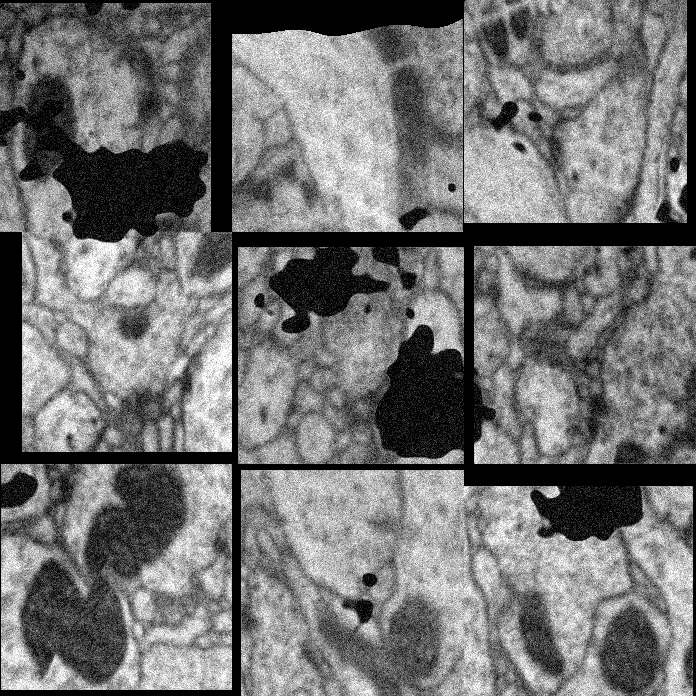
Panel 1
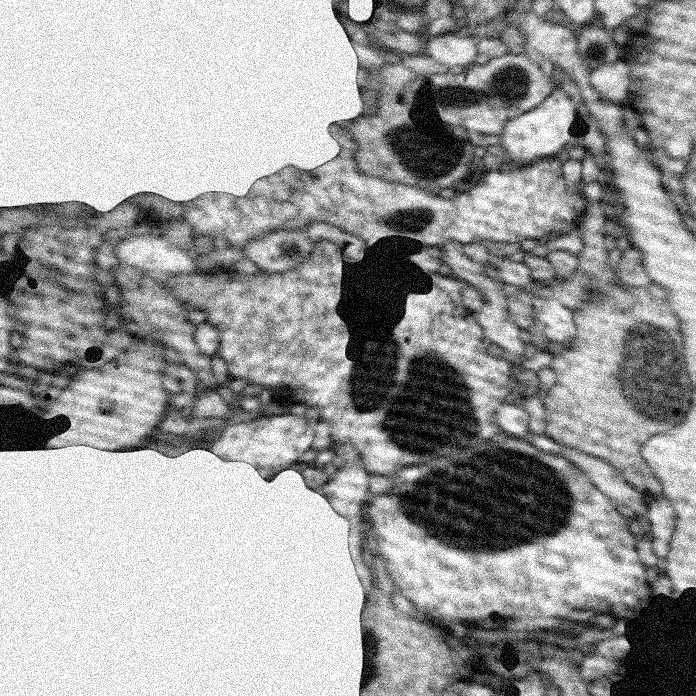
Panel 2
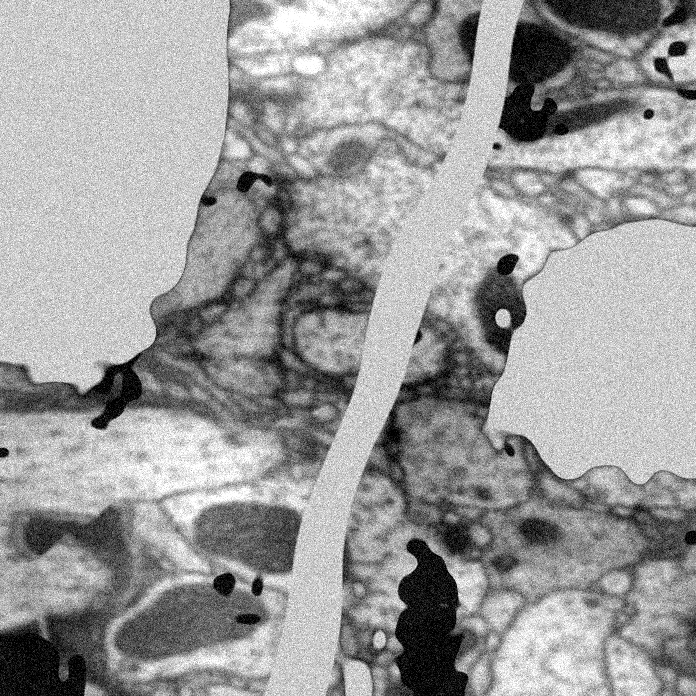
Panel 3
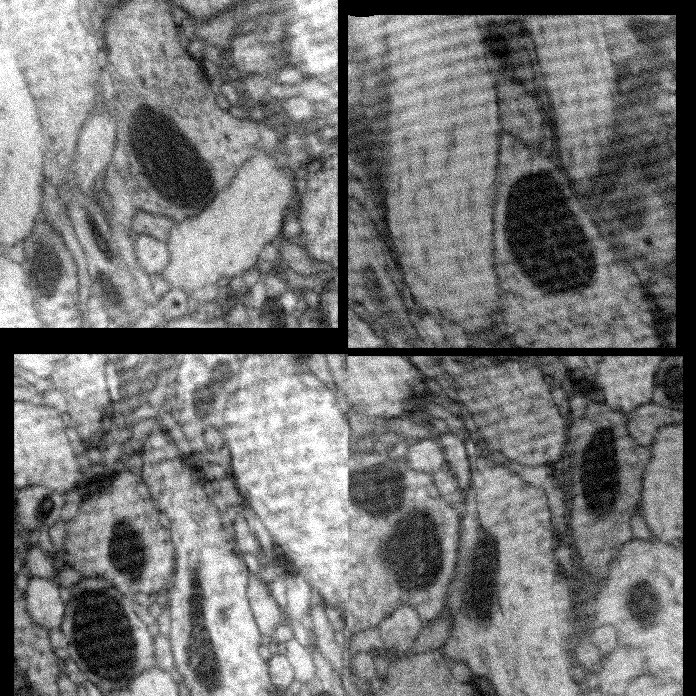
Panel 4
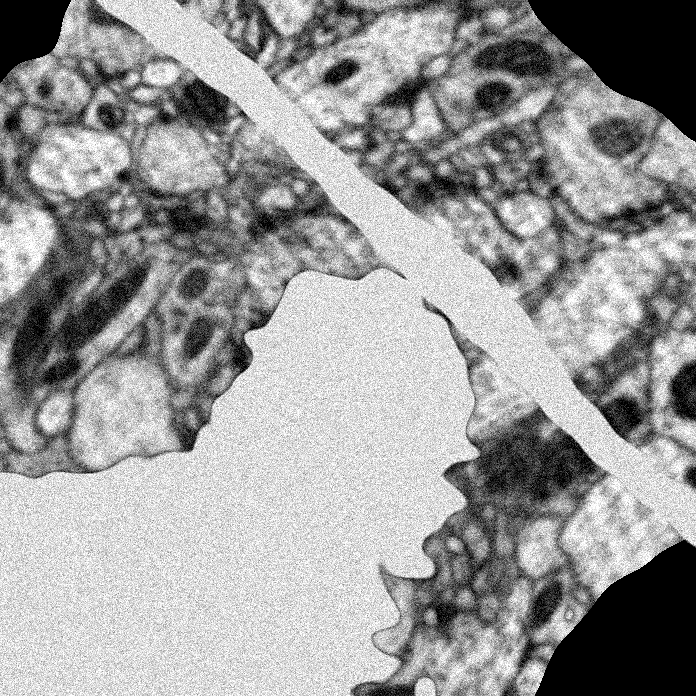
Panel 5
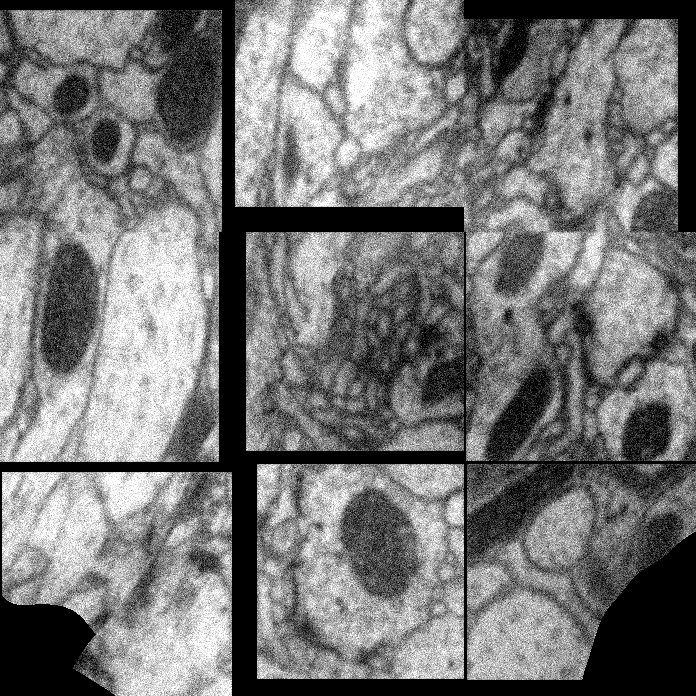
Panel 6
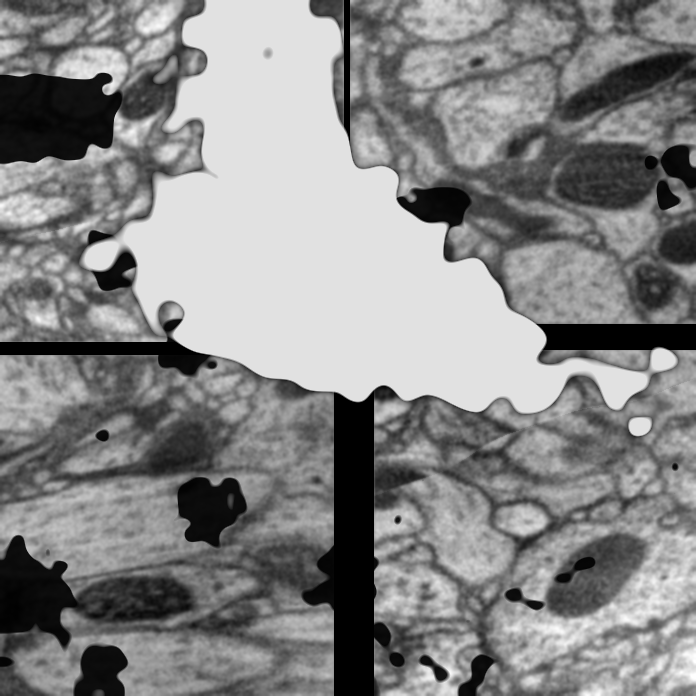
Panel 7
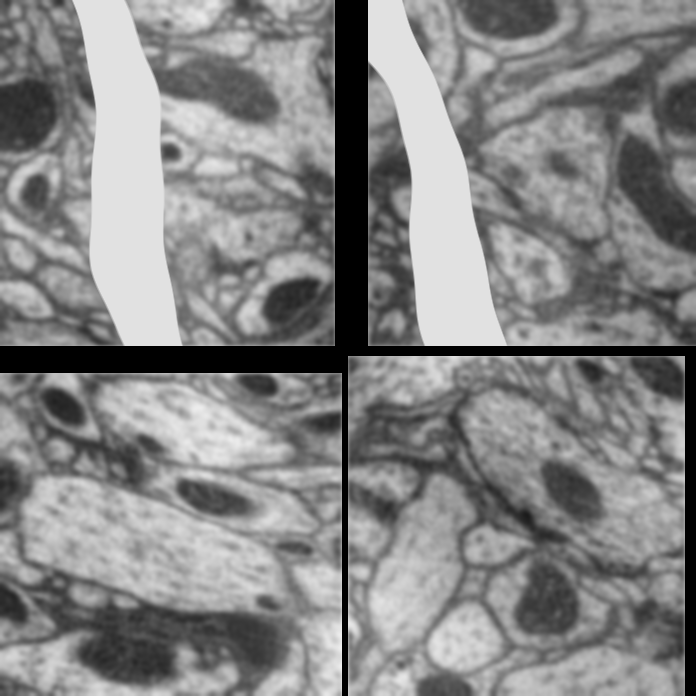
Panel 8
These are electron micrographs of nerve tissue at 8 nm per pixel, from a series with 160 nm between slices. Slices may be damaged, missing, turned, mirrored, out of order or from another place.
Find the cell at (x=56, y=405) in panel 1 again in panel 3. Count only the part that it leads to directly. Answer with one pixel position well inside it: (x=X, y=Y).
(x=633, y=671)

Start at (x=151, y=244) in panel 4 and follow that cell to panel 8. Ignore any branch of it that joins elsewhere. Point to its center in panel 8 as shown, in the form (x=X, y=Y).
(x=488, y=543)

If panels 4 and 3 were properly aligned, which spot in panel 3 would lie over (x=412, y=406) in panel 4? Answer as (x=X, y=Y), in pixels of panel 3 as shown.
(x=435, y=377)

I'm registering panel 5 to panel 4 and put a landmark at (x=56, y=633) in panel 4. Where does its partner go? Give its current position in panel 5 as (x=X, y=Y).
(x=173, y=68)

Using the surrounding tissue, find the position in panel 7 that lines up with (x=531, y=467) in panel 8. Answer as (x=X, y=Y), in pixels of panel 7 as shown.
(x=551, y=593)

